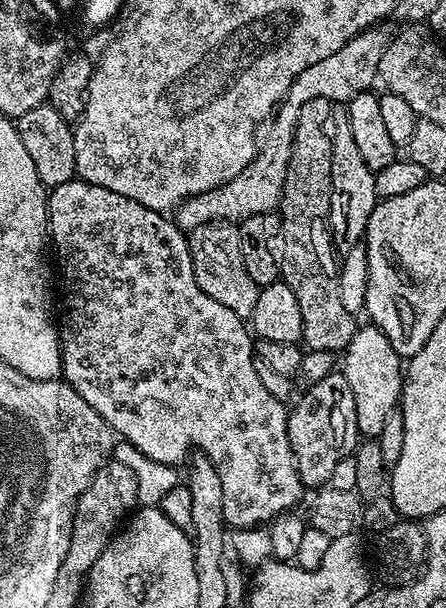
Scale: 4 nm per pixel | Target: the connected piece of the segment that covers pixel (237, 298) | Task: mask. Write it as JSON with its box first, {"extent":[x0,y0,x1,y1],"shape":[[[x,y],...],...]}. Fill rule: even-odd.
{"extent":[188,221,260,319],"shape":[[[209,221],[189,230],[188,240],[192,271],[196,271],[196,283],[200,283],[200,291],[204,291],[208,299],[216,299],[216,303],[228,307],[228,311],[236,311],[238,317],[249,319],[252,311],[256,311],[260,287],[244,267],[244,255],[240,255],[238,225],[232,221]]]}

